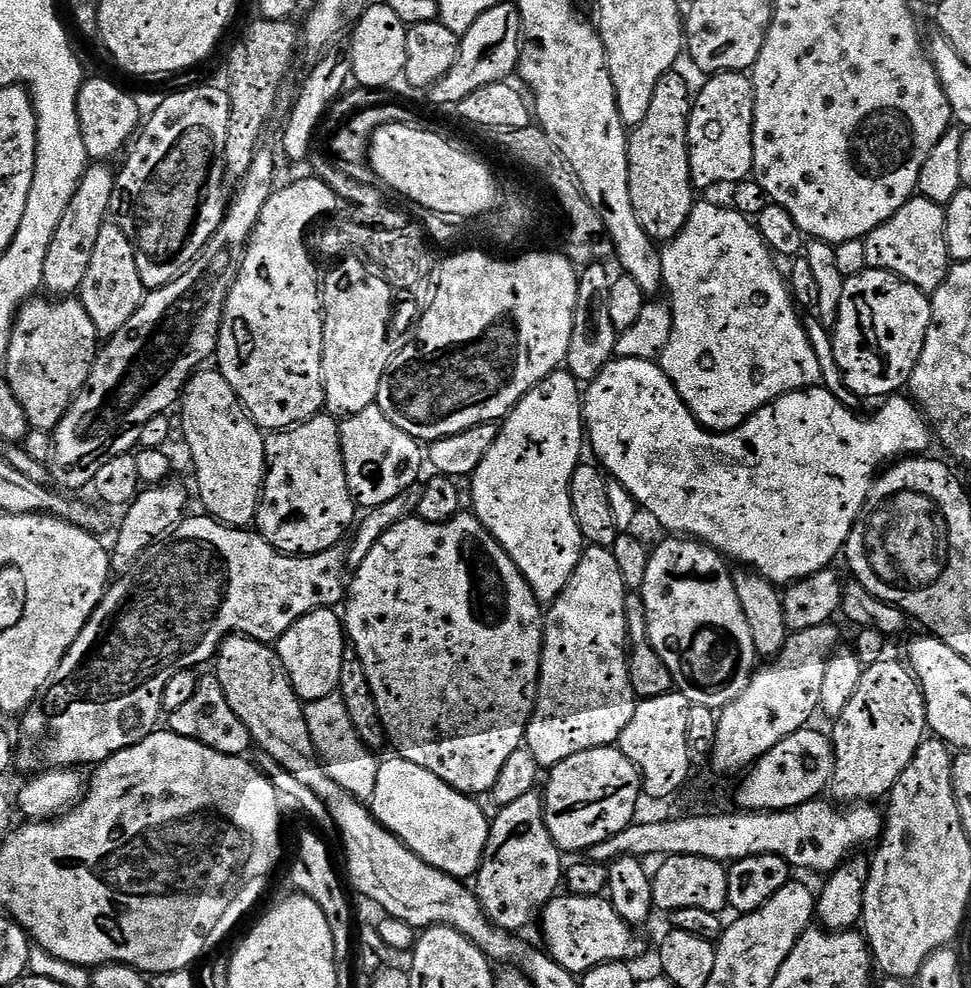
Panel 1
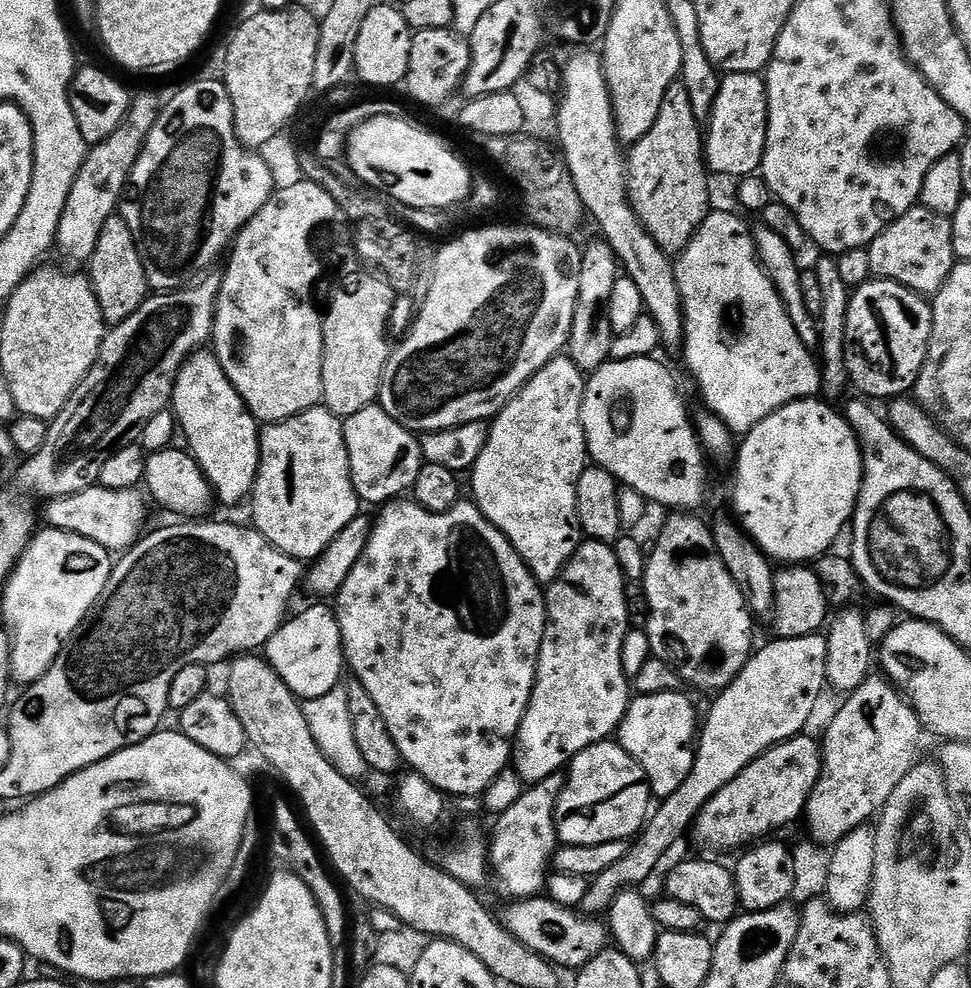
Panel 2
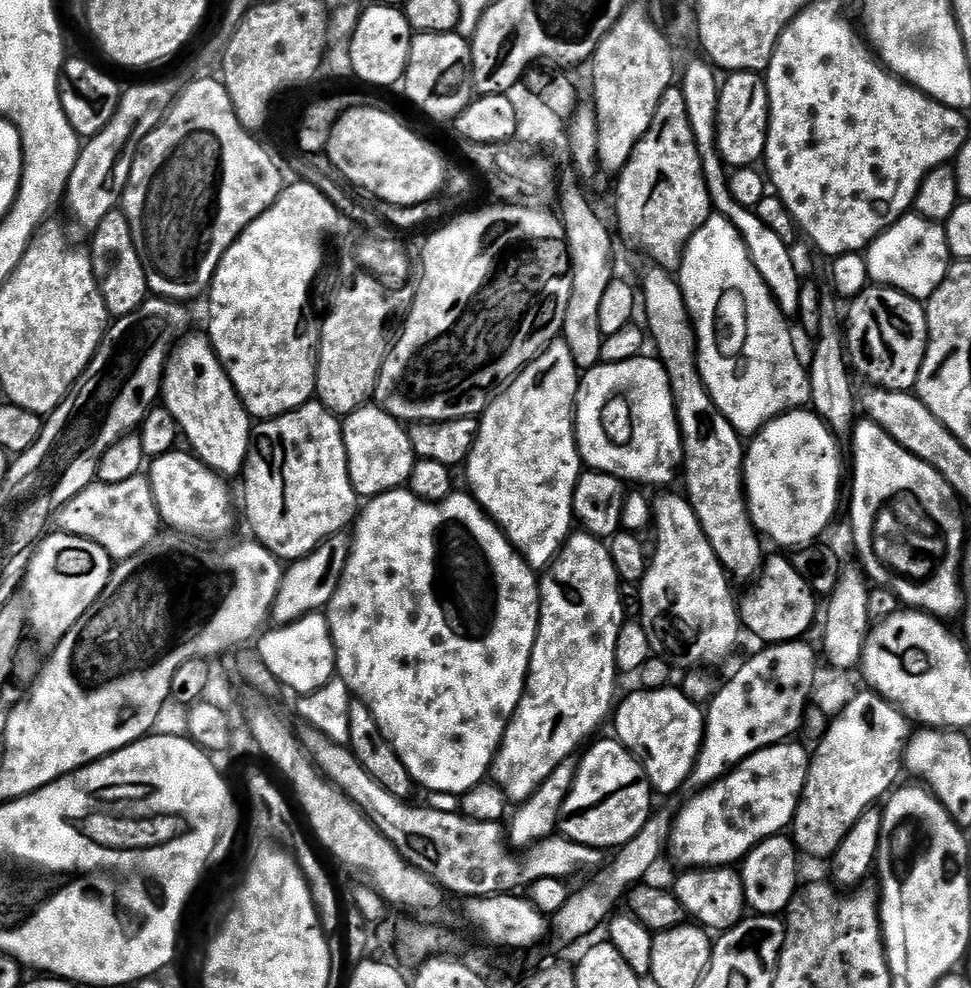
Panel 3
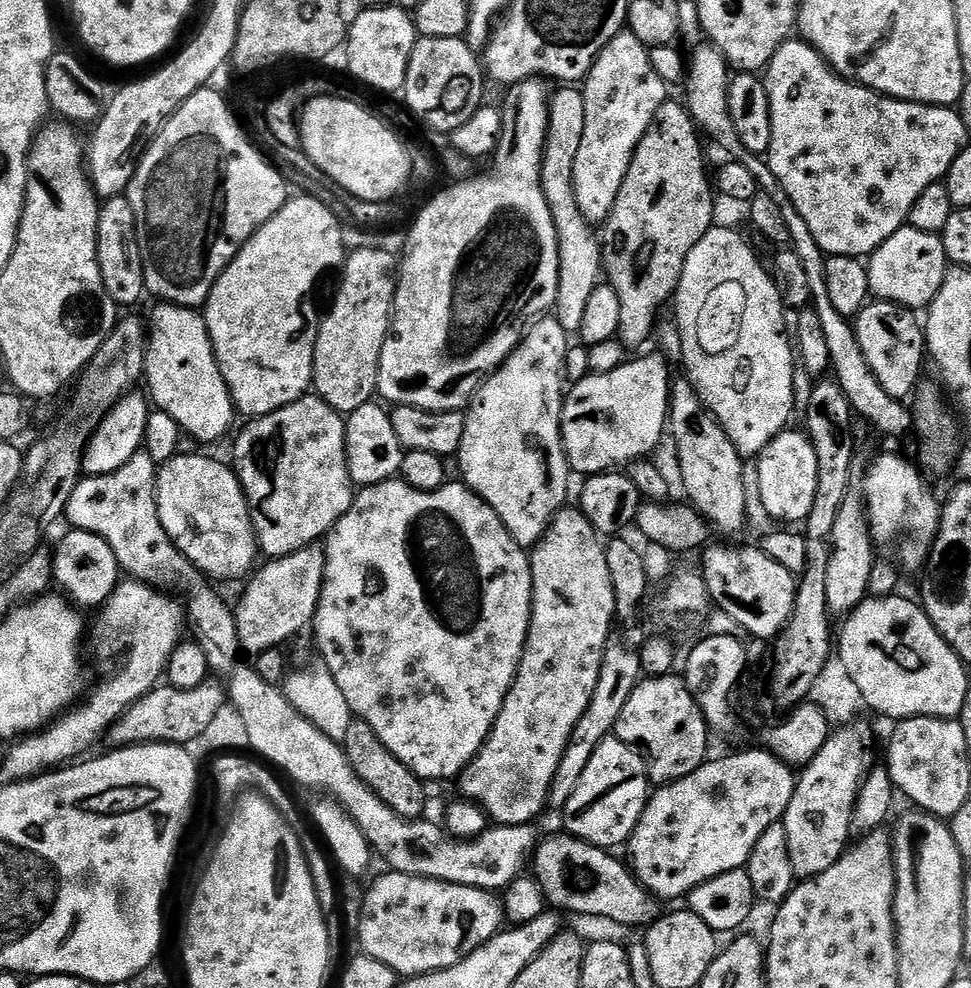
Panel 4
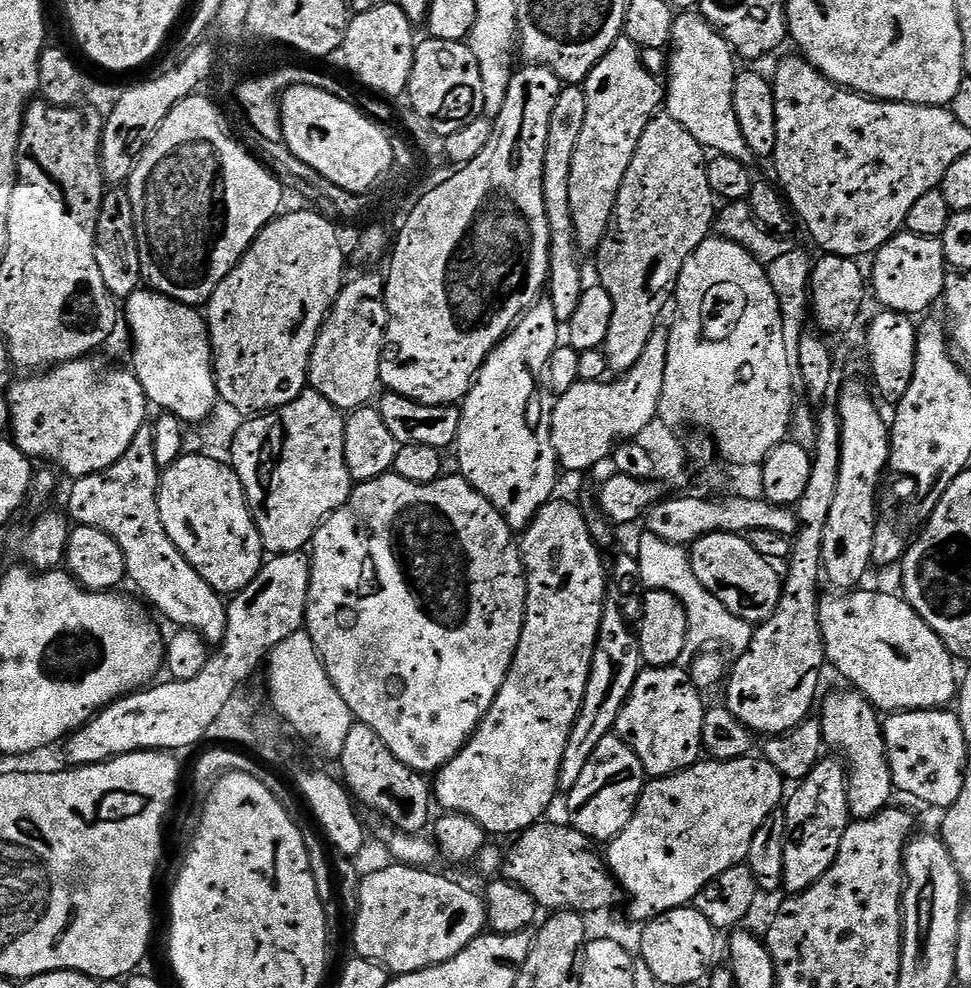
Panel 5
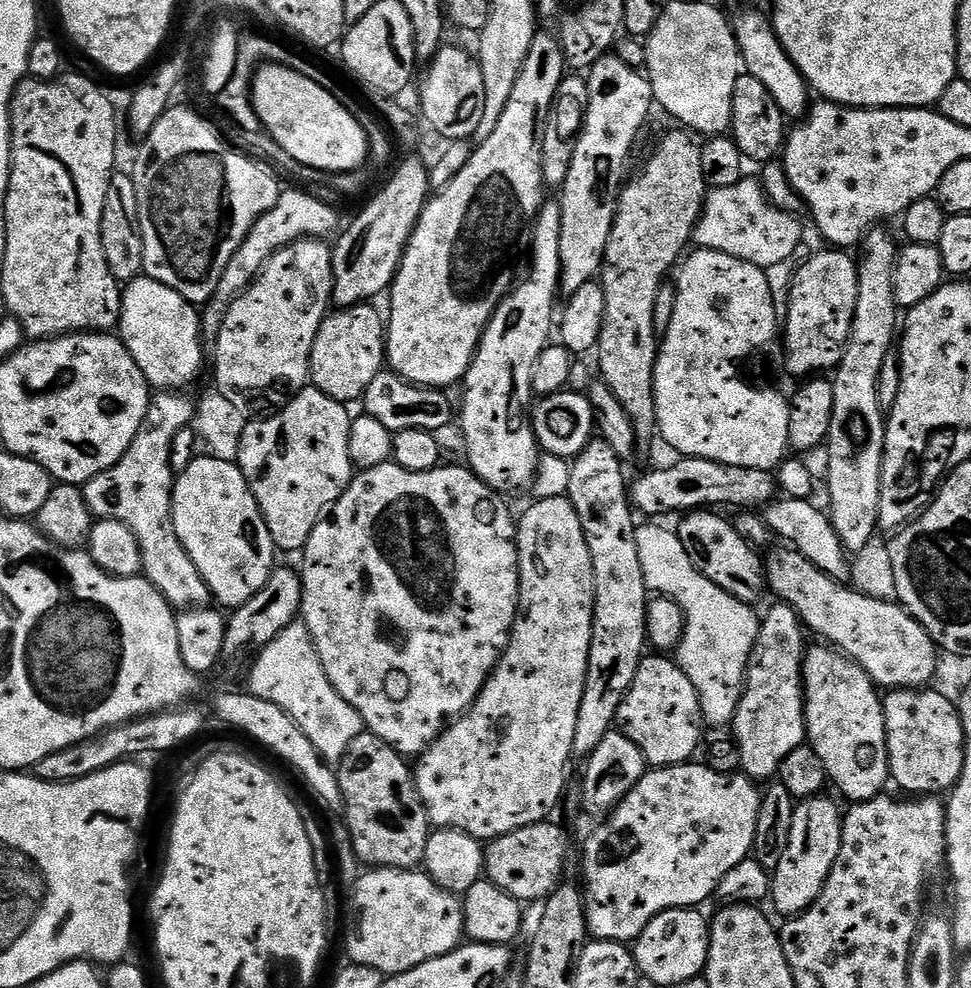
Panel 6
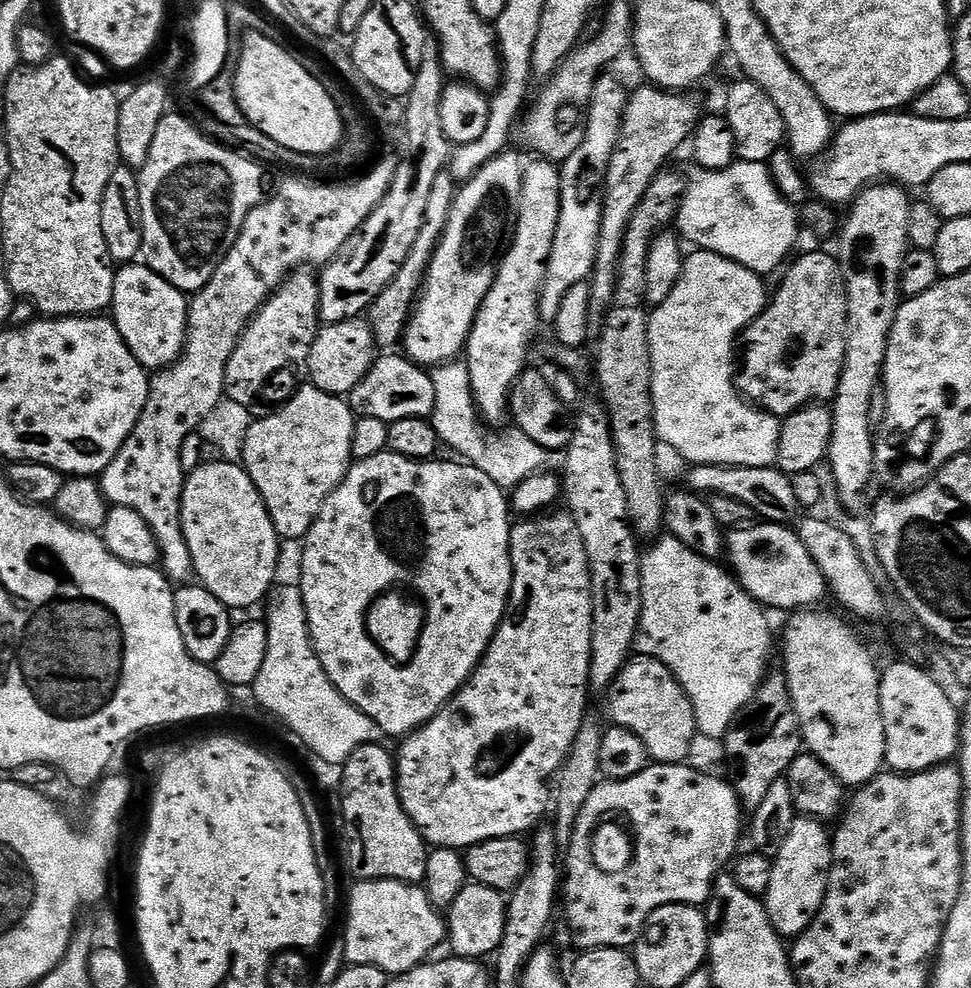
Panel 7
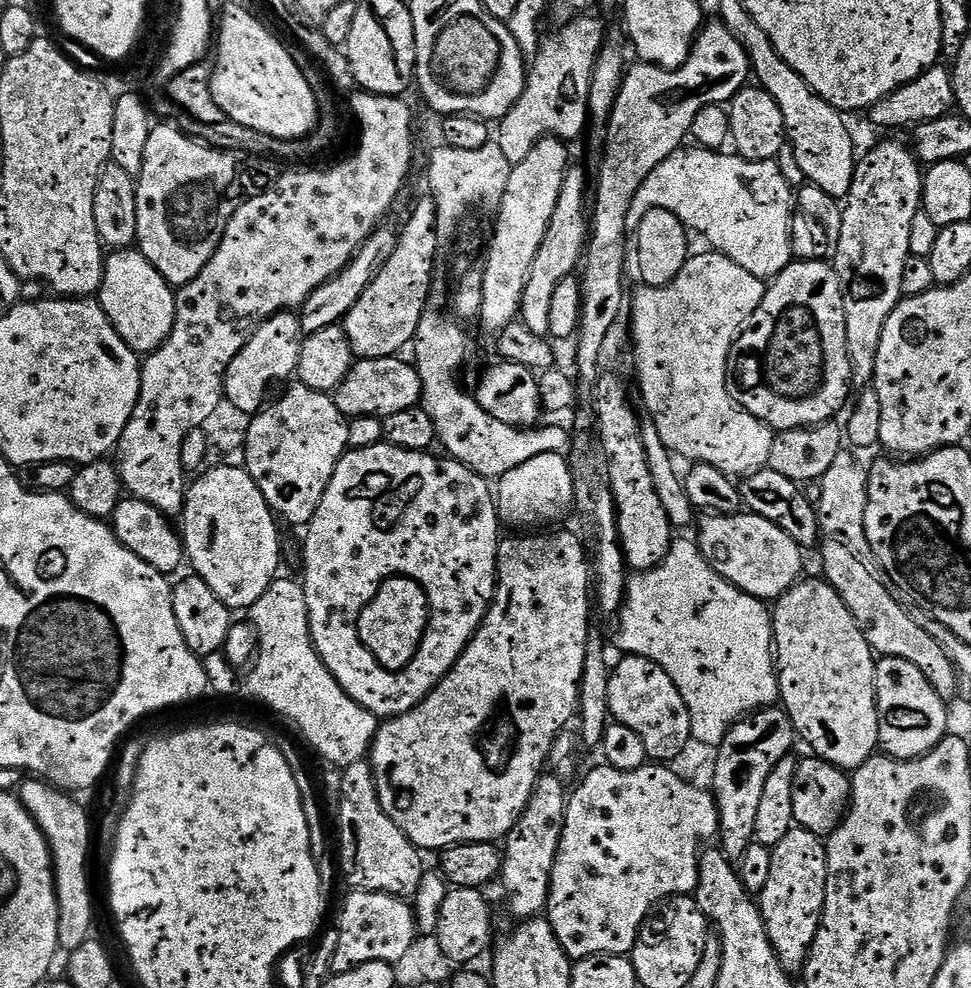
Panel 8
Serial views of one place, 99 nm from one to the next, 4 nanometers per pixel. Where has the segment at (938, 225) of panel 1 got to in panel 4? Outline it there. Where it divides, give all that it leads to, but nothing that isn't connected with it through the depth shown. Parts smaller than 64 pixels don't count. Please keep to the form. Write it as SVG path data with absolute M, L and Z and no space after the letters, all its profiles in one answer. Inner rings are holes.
M911 226L899 228L875 254L867 257L868 290L876 300L901 304L913 310L927 309L942 290L944 276L949 270L944 241L937 233L918 230Z

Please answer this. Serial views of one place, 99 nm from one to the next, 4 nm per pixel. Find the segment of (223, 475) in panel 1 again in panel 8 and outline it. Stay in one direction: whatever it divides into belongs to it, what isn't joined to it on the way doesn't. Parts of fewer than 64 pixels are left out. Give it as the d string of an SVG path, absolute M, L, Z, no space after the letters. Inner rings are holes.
M116 250L105 259L98 303L118 334L137 354L157 352L170 338L176 317L176 292L138 250Z

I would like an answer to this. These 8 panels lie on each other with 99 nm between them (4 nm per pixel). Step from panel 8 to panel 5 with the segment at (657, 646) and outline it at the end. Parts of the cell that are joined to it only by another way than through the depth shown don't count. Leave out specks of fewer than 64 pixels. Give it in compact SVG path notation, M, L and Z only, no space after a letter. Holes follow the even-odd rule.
M645 531L643 535L640 545L634 549L640 567L639 583L644 583L644 588L648 590L668 591L684 604L688 615L687 651L699 654L709 646L723 646L725 649L733 648L733 653L736 654L745 652L752 641L753 625L730 614L730 610L726 610L726 606L722 606L722 602L718 602L718 598L714 598L714 594L710 594L710 590L702 586L702 582L698 582L689 553L681 545L662 542L662 538L649 531Z

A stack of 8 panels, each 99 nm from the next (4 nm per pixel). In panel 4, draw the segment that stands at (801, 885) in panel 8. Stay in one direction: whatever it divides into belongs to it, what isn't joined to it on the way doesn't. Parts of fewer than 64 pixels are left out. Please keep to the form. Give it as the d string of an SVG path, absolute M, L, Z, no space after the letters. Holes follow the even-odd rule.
M856 718L851 723L837 727L828 737L826 746L822 746L822 750L818 750L818 754L814 754L812 761L805 764L799 773L796 789L790 798L790 806L782 821L786 830L786 842L790 846L790 866L798 878L817 876L830 870L830 866L834 866L834 862L838 862L838 858L842 858L842 854L849 847L854 806L860 787L864 785L864 778L873 763L871 760L872 728L863 724L860 718Z

